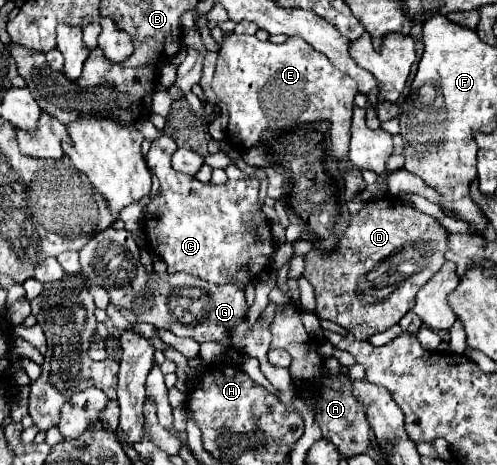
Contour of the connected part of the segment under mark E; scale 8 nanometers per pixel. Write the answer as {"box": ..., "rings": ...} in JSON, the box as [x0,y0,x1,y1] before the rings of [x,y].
{"box":[211,33,357,167],"rings":[[[231,33],[219,49],[211,89],[229,109],[227,137],[235,145],[249,149],[259,143],[265,129],[281,127],[291,121],[327,121],[331,125],[331,157],[345,167],[357,83],[335,69],[323,53],[315,51],[299,37],[291,37],[285,43],[275,45],[259,41],[255,35]]]}

